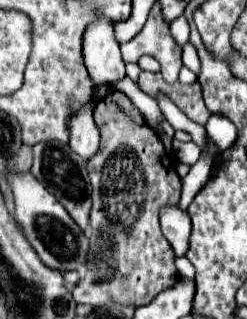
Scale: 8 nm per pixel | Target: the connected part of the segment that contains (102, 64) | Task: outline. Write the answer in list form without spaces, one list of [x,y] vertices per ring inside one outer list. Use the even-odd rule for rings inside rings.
[[[98,19],[88,25],[84,33],[84,61],[94,87],[112,85],[124,79],[124,63],[120,57],[120,45],[114,39],[114,25],[106,19]]]

